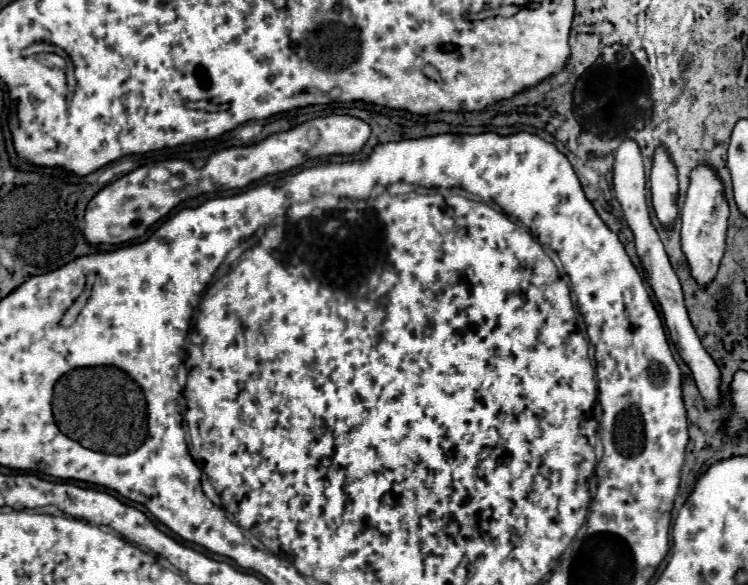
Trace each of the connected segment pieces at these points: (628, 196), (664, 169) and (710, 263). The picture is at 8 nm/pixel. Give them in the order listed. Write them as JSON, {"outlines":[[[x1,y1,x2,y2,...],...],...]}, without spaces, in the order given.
{"outlines":[[[624,141,618,151,616,151,616,163,614,163,614,193,616,193,616,199,620,201,622,205,622,211,624,211,624,217,636,237,636,251,640,255,640,261,642,261,642,267,644,267,644,273,646,273,646,279,662,307,662,315,664,315,664,323,670,331,670,339,674,341,680,357,684,359,684,363,690,367,694,379,696,379,696,385,700,389,700,395,710,401,712,405,718,403,718,383,720,383,720,371,714,363,714,359,706,353,706,349,702,347,690,319,688,319,688,313,686,313,686,307,684,307,684,295,682,295,682,287,680,287,680,281,674,273,674,269,670,267,670,261,668,261,668,255,662,247,662,241,658,239,658,233,650,221,650,215,648,215,648,204,646,201,646,175,644,175,644,165,642,165,642,155,640,155,640,149,634,141]],[[658,147,654,153,654,167,650,175,650,191,652,191,652,207,656,211,656,217,664,229,672,229,678,207,678,179,676,179,676,167,672,165,668,151,664,147]],[[708,165,696,167,690,173,690,187,680,219,682,219,682,251,686,255,690,273,698,285,710,285,718,273,718,265,724,255,728,215,730,215,728,201,724,197,724,187,718,175]]]}

